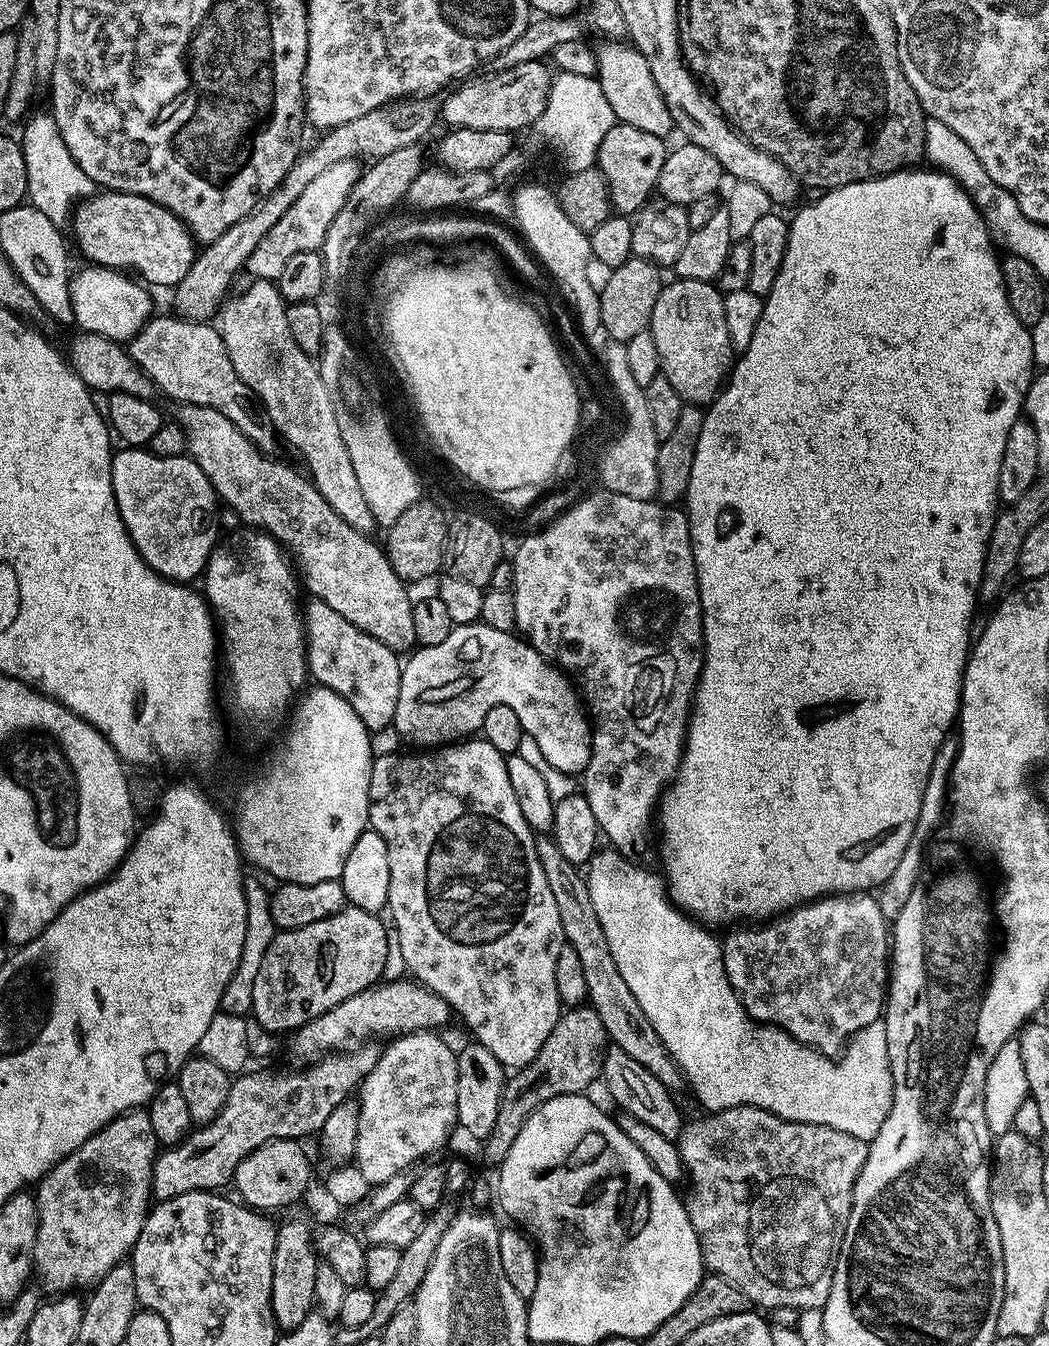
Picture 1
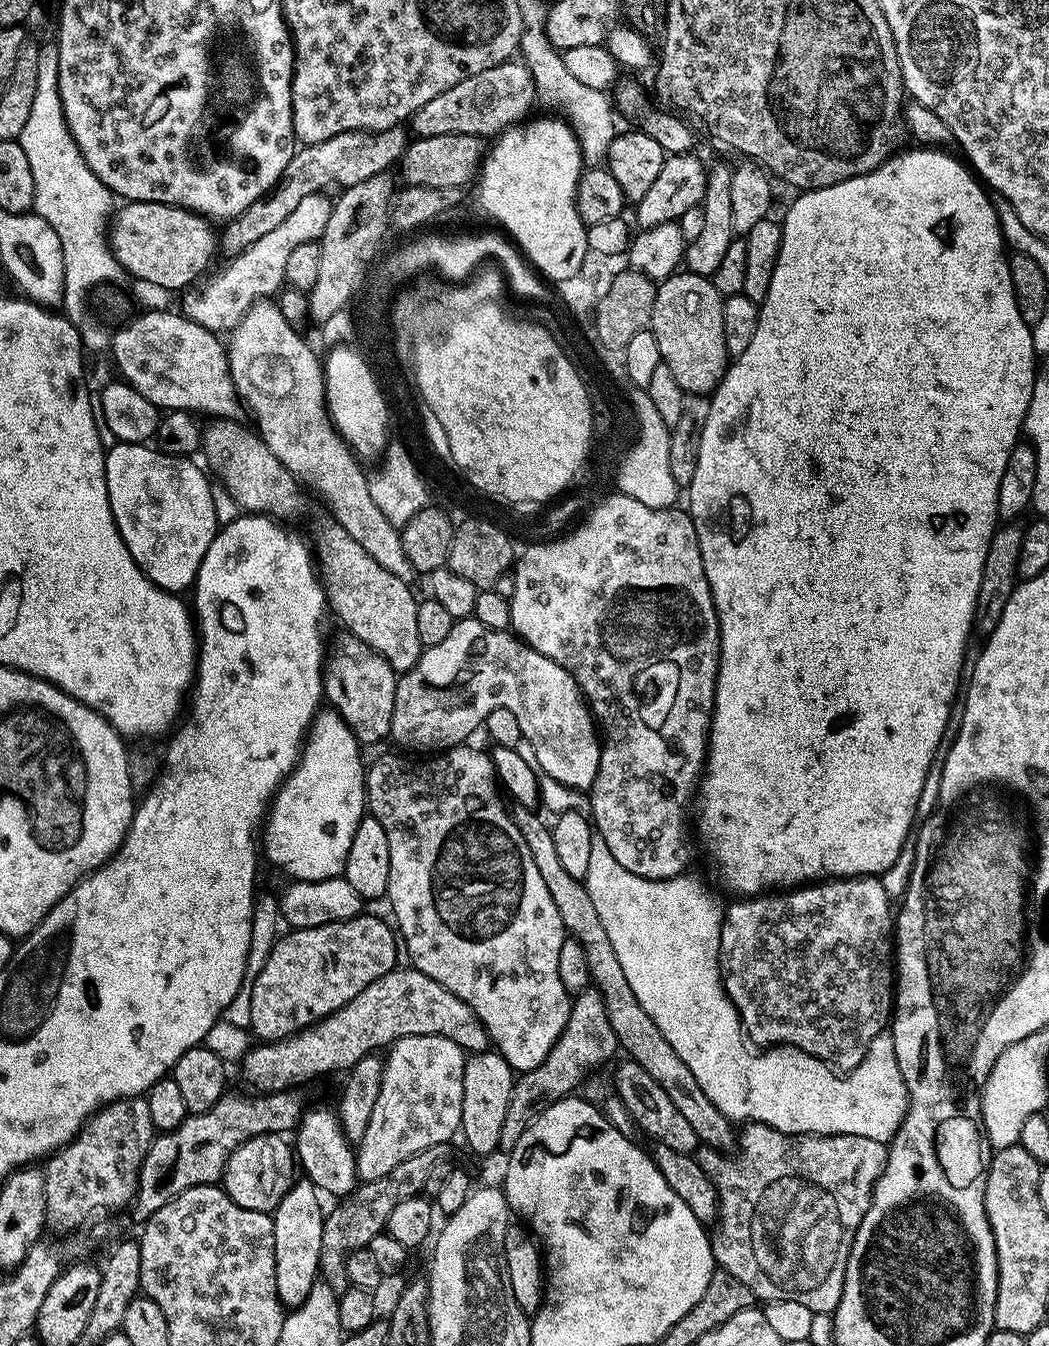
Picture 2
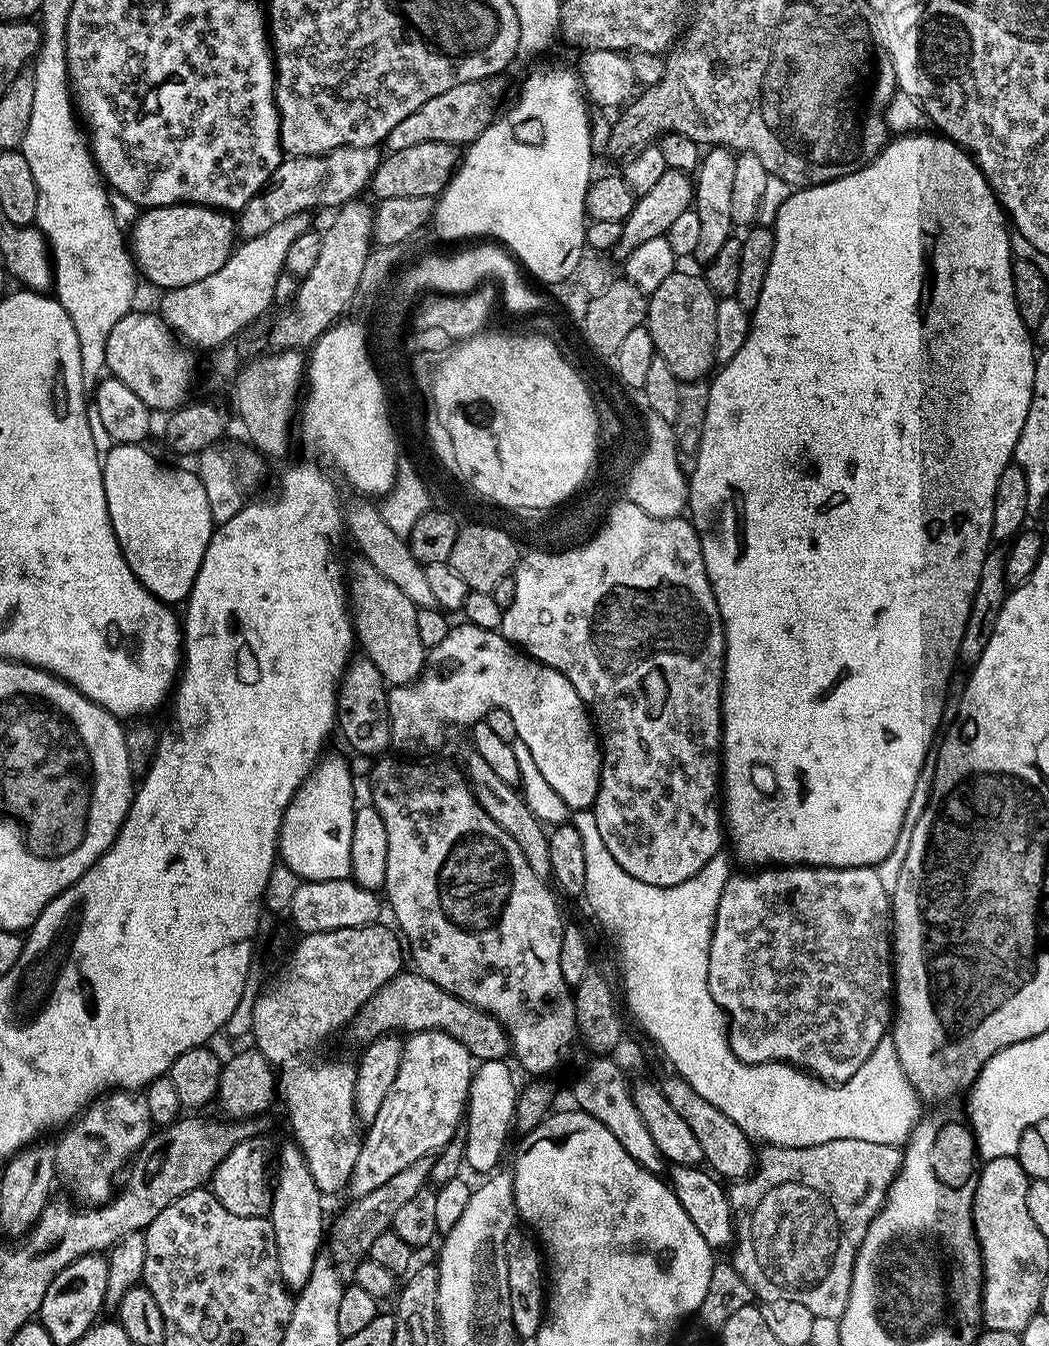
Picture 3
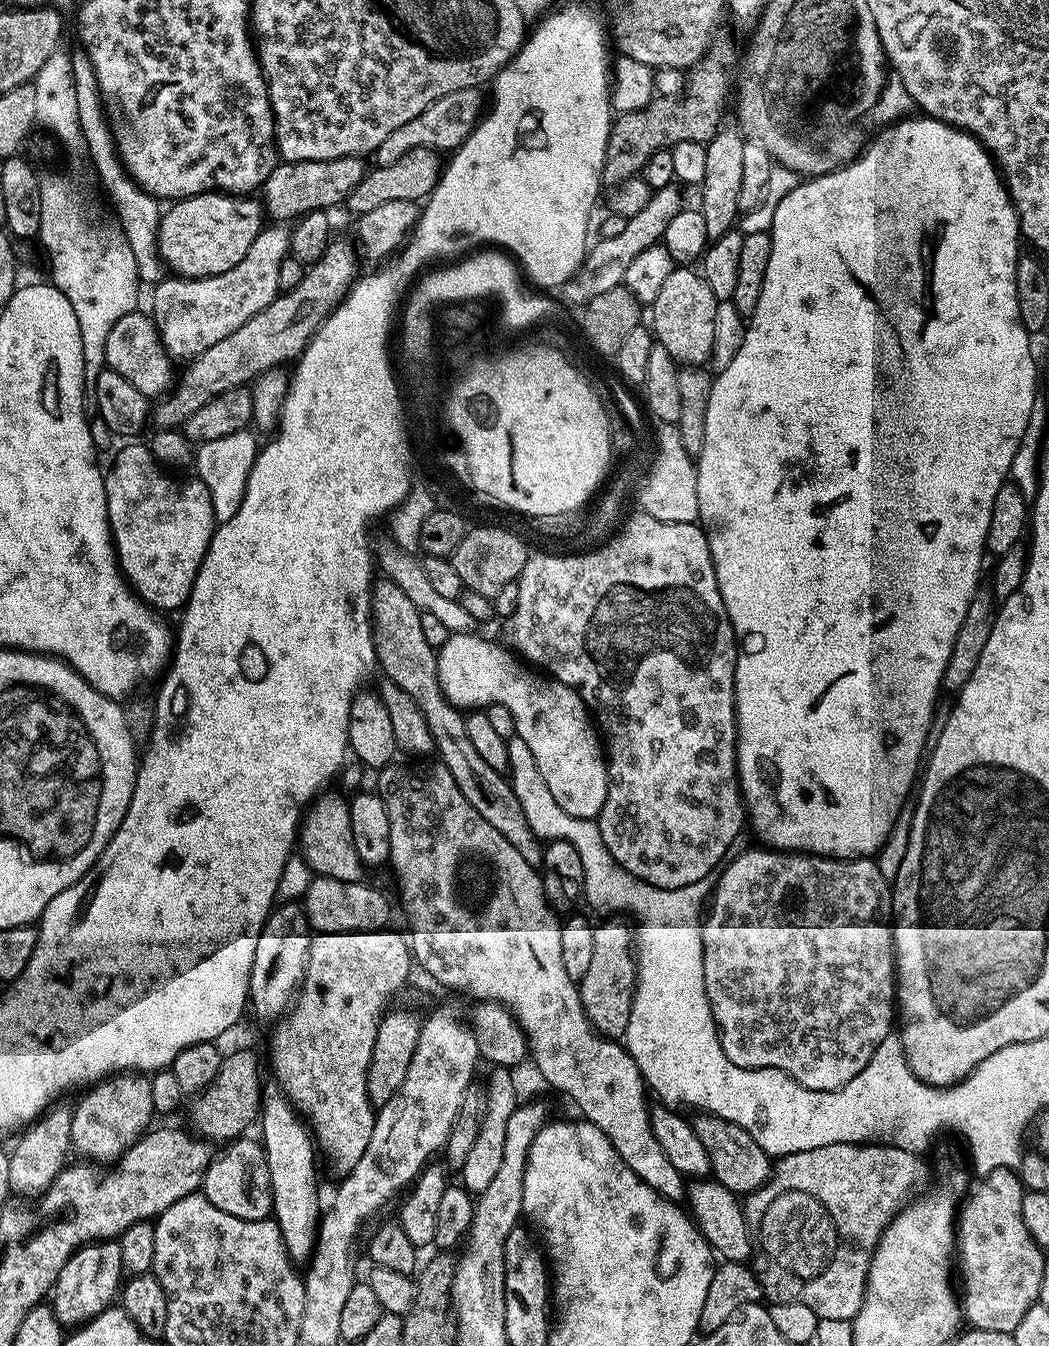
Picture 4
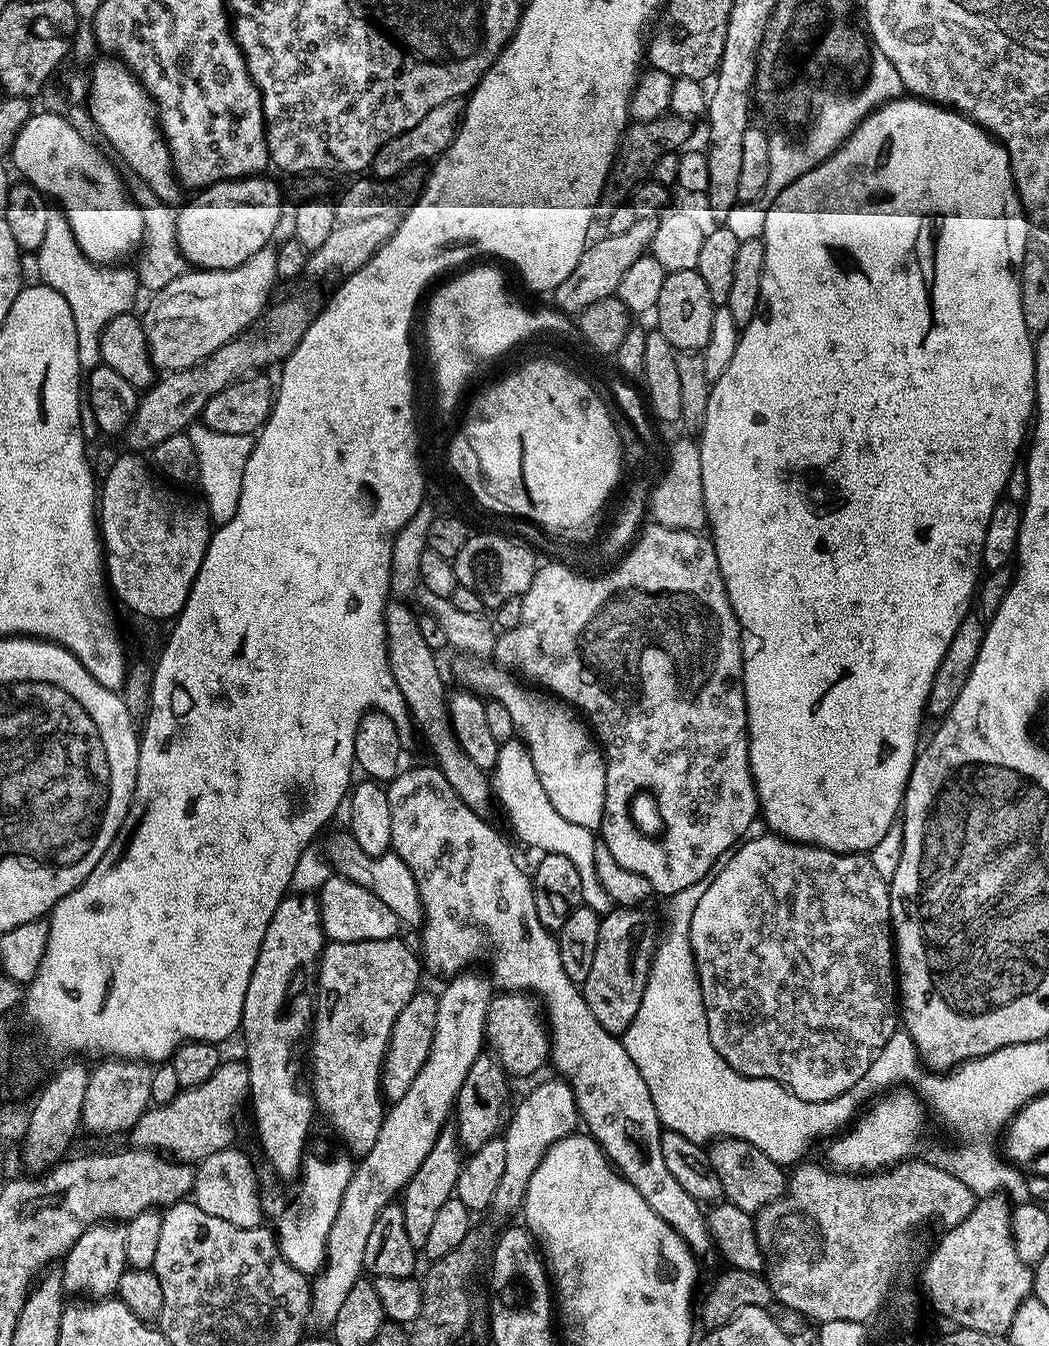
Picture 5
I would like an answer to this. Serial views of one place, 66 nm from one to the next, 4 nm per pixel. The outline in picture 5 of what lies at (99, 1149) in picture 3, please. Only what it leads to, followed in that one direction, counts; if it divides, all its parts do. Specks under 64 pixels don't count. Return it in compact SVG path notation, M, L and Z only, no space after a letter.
M104 1058L88 1074L86 1094L82 1098L80 1123L92 1132L130 1130L153 1103L151 1076L153 1069L147 1063L129 1058Z

